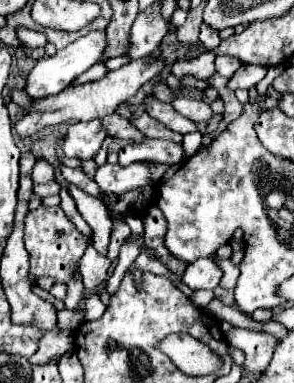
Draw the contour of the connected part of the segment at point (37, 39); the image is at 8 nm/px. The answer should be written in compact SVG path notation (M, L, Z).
M18 28L18 40L28 46L28 48L36 48L36 46L46 46L48 40L42 32L36 30L28 30L28 28Z

